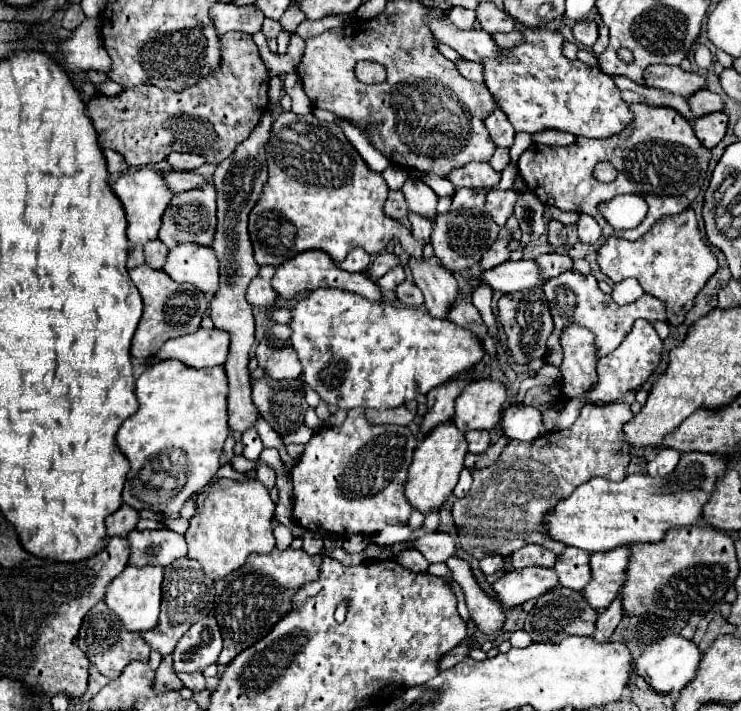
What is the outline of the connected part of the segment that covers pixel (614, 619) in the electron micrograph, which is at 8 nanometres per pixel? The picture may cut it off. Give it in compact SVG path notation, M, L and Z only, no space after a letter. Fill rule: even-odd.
M616 598L616 600L612 600L612 604L598 616L594 638L596 638L596 640L608 640L608 638L612 636L612 632L616 630L618 622L622 620L622 616L624 616L624 610L620 608L620 598Z

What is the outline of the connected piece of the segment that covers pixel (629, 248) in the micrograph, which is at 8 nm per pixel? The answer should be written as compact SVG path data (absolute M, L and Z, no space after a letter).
M686 208L678 216L662 216L636 242L628 242L616 236L606 238L606 242L598 248L598 264L612 282L636 278L646 294L652 294L666 304L670 324L680 324L684 320L686 312L694 306L696 294L718 268L714 254L702 242L692 208Z

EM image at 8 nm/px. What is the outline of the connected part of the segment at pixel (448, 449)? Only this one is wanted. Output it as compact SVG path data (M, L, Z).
M448 420L448 424L440 424L440 428L432 428L432 432L414 450L414 460L410 464L406 480L408 502L424 514L440 508L440 504L448 498L448 494L454 490L458 482L458 474L464 468L466 452L468 452L468 442L464 440L464 432L456 430L454 420Z

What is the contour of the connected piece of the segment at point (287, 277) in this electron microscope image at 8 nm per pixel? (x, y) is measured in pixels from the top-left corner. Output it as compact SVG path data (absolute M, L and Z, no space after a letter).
M306 250L306 252L298 254L296 258L286 260L284 264L280 264L276 268L274 278L272 278L272 286L284 298L294 298L300 292L316 290L316 288L340 288L340 290L356 292L356 294L360 294L360 296L364 296L364 298L368 298L372 302L384 302L384 296L382 296L382 292L380 292L380 288L378 288L378 284L374 280L368 280L366 274L348 274L348 272L344 272L322 250Z

